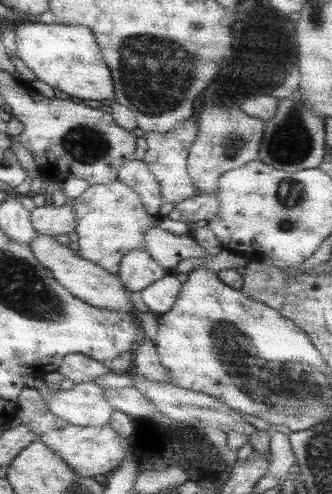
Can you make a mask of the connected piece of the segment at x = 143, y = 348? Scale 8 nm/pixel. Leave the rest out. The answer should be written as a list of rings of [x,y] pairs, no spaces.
[[[146,336],[139,342],[135,349],[135,357],[133,357],[133,371],[139,376],[150,380],[151,382],[170,382],[170,374],[167,369],[160,364],[157,348],[152,340]]]

